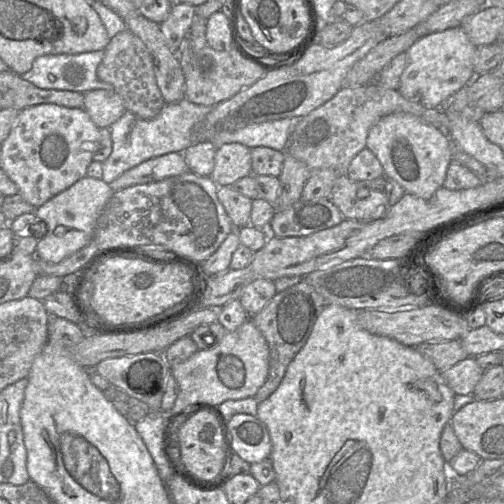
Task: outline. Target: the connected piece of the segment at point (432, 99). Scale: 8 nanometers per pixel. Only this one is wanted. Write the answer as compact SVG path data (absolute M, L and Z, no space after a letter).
M459 27L433 32L417 40L405 53L407 65L400 77L398 92L426 108L438 108L449 96L469 84L476 76L474 55L477 47Z

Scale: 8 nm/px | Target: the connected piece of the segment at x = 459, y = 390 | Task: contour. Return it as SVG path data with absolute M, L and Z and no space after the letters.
M467 357L441 374L455 394L469 395L473 394L484 372L477 364L475 357Z

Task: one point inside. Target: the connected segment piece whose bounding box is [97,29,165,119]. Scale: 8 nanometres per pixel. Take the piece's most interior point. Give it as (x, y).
(127, 64)

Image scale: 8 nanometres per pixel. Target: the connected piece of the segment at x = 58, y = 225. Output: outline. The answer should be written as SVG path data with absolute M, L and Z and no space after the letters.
M85 176L36 208L35 215L46 223L48 229L45 236L38 241L35 255L37 259L59 263L91 242L94 238L97 221L113 193L110 185L102 178Z

